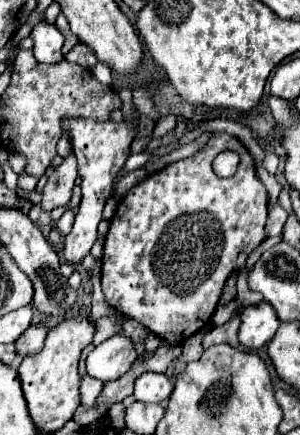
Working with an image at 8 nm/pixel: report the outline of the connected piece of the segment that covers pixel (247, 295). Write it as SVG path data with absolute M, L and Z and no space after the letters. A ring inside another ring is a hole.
M239 272L237 278L236 298L242 300L242 302L244 302L244 306L248 306L248 304L254 304L254 302L262 300L262 296L260 296L260 294L256 294L256 292L252 292L252 290L250 290L247 280L248 274L249 272Z

